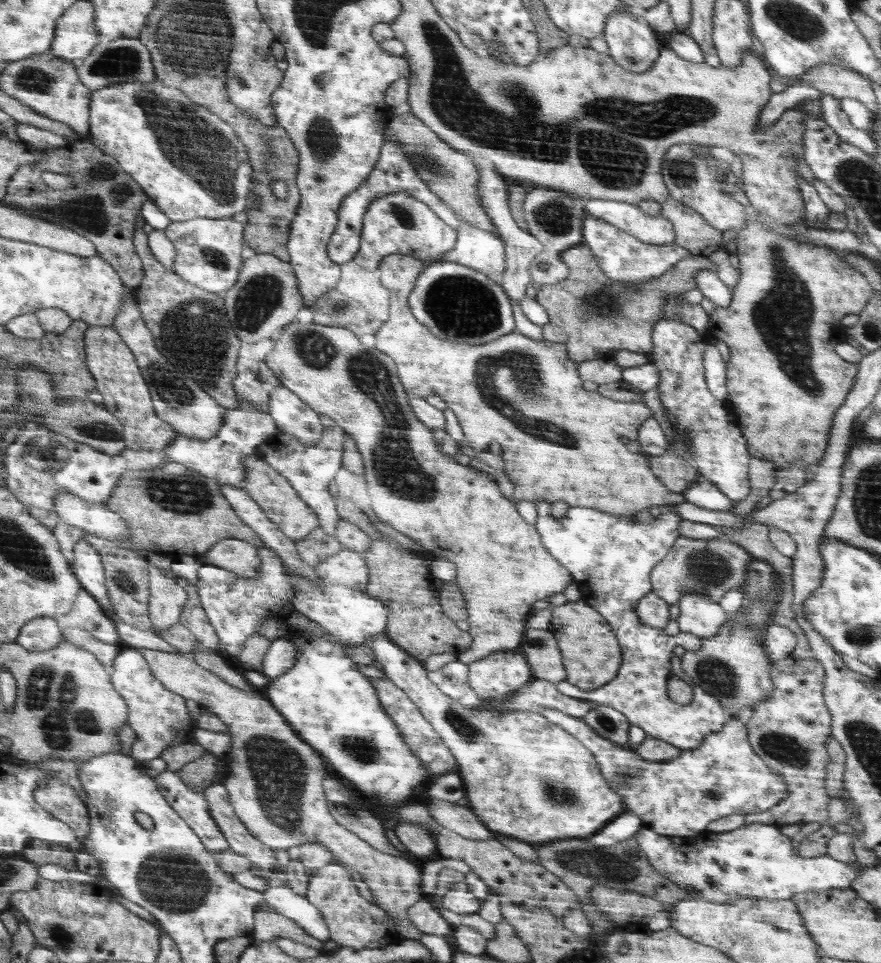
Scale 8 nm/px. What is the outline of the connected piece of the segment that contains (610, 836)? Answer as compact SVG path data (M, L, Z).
M624 812L616 817L610 824L604 828L608 830L600 830L594 836L590 836L590 842L594 846L612 846L621 840L628 839L634 836L635 832L640 830L640 827L646 826L645 822L634 813Z

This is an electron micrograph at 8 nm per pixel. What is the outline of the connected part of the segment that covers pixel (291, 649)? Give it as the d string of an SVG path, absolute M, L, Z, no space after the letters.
M287 636L271 641L269 649L264 655L262 669L260 672L270 680L282 676L294 667L297 659L297 646L292 639Z

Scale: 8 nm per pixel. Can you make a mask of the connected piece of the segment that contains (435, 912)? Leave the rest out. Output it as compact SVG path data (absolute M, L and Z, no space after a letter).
M428 898L420 899L407 913L412 926L416 926L416 930L420 930L421 934L447 938L454 933L454 926L440 915L438 908Z

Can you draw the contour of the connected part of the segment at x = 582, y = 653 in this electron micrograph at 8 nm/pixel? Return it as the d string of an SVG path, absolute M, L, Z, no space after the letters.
M567 601L552 610L550 630L561 650L566 680L582 690L599 689L618 676L622 665L622 647L611 625L590 603Z

